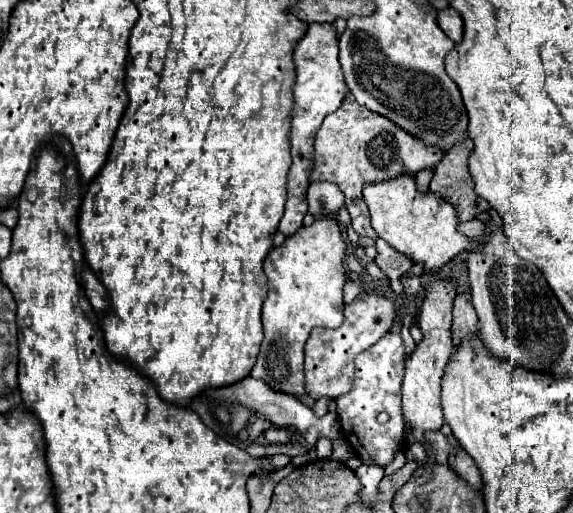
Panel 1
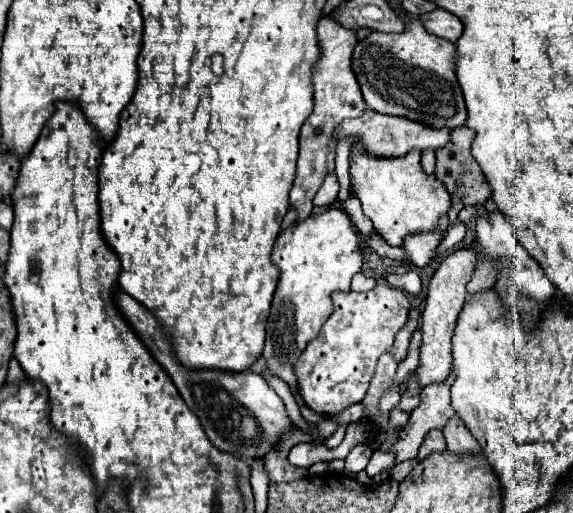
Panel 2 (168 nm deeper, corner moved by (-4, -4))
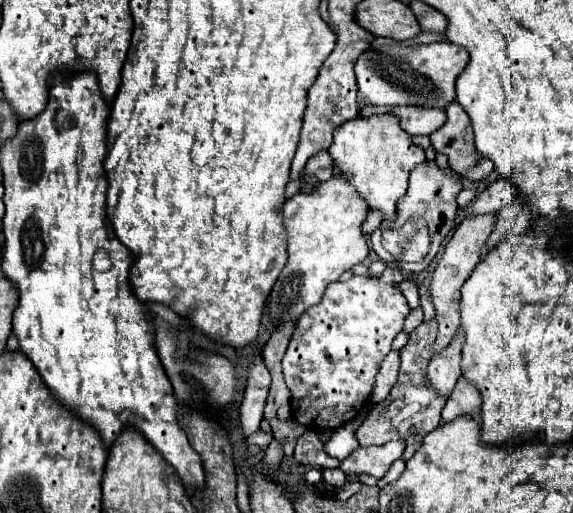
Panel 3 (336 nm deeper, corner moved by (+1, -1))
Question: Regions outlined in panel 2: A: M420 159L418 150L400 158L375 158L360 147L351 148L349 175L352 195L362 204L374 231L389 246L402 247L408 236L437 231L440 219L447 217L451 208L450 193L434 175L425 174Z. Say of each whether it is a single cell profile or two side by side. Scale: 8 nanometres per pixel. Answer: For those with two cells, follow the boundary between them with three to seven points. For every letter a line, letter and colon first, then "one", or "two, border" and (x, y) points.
A: one

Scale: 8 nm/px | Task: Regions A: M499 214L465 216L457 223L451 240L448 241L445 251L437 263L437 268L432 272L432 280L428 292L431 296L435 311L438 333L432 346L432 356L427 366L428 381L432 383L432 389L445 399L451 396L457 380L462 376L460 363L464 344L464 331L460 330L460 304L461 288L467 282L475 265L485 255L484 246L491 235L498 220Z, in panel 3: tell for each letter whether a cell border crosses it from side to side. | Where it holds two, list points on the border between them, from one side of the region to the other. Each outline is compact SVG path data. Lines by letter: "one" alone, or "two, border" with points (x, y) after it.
A: two, border (459, 329), (451, 337), (449, 343), (432, 356)

